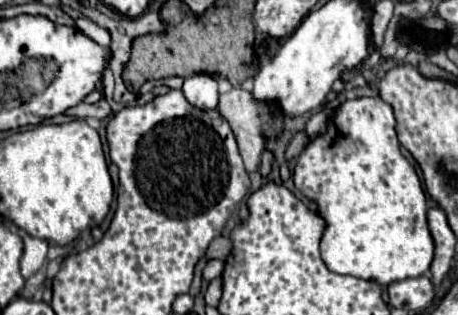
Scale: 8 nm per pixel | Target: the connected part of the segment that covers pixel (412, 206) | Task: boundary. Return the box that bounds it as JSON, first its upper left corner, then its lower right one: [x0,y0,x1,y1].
[293,96,433,284]

